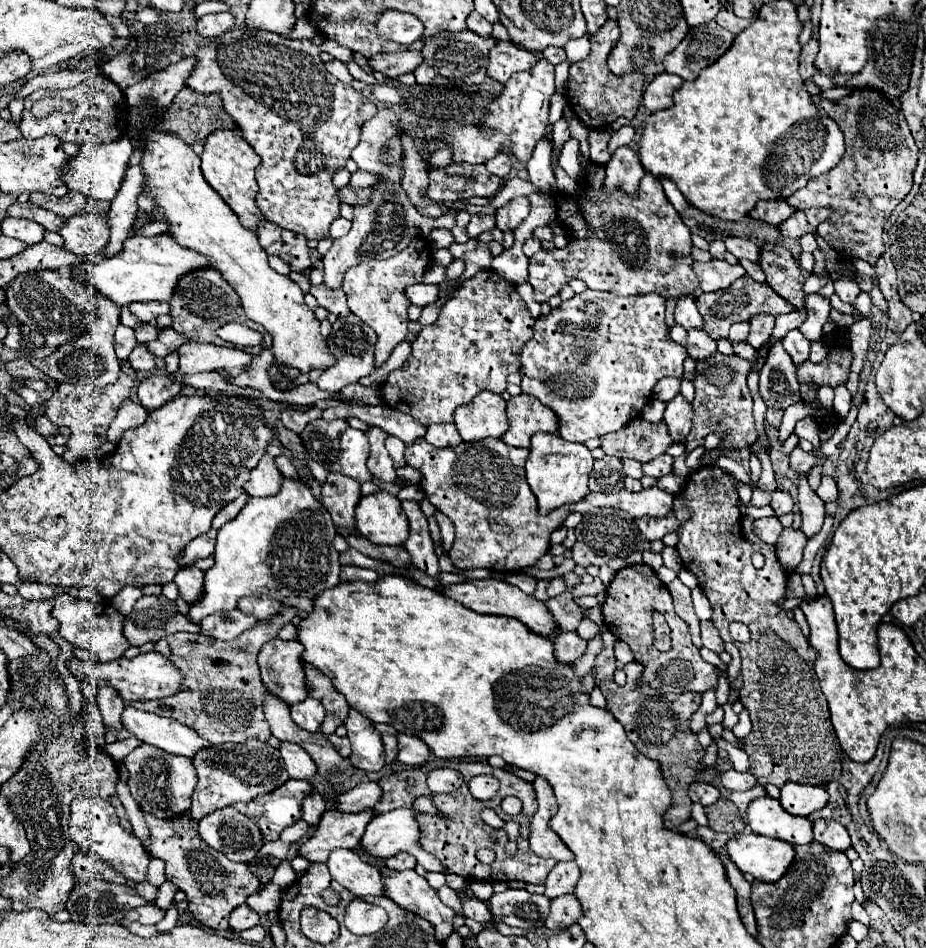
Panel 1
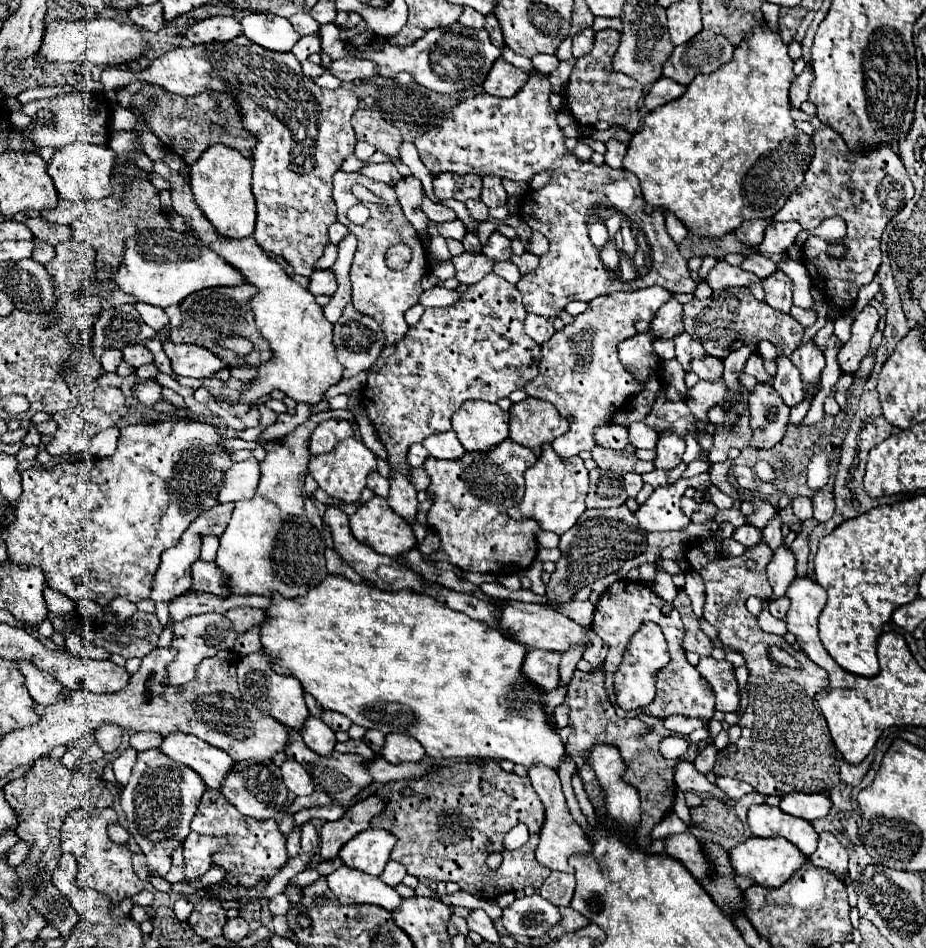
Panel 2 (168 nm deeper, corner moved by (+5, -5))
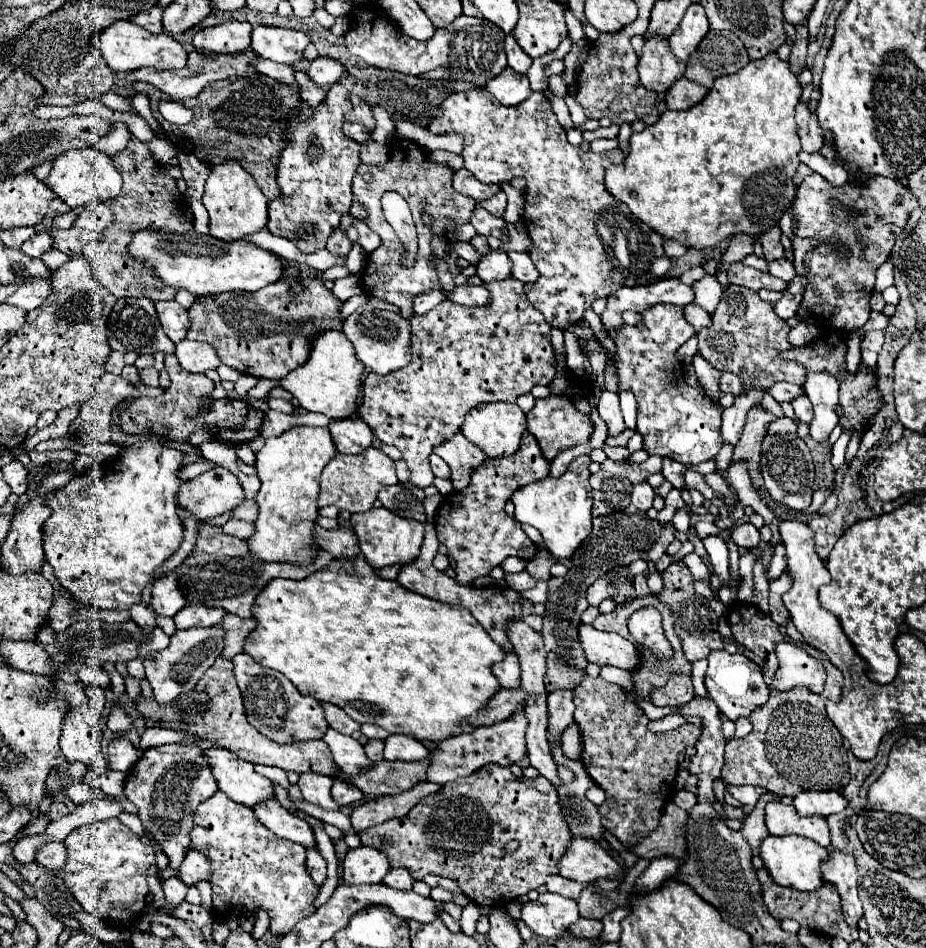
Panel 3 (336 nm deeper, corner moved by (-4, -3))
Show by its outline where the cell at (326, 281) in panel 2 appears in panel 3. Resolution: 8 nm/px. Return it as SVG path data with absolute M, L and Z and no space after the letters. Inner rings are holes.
M337 226L333 232L331 232L331 238L327 240L327 250L337 254L337 256L347 256L349 250L351 250L351 240L347 238L347 232Z

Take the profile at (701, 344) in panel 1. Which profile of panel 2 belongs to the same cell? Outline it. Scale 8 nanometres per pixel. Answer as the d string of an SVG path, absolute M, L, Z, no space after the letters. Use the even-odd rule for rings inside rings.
M704 356L704 358L694 358L690 362L690 370L700 376L700 380L718 380L722 374L722 362L714 356Z

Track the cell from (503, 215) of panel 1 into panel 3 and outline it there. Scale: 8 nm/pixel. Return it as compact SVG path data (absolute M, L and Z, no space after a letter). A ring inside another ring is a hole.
M493 250L489 252L479 264L477 264L477 276L481 282L493 282L493 280L505 280L511 274L511 260L505 252Z

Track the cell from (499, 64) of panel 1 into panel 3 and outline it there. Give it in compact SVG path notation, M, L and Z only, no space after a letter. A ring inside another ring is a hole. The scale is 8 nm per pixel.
M505 68L499 76L487 82L487 90L503 104L503 106L517 106L529 98L531 88L525 74L517 74L511 68Z

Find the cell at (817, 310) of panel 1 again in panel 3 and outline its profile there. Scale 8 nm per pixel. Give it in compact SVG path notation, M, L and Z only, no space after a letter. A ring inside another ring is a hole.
M827 372L809 374L807 382L803 384L803 390L807 398L813 404L815 418L811 422L811 438L815 442L825 442L831 434L831 430L837 426L837 398L839 398L839 384L835 376L827 376Z

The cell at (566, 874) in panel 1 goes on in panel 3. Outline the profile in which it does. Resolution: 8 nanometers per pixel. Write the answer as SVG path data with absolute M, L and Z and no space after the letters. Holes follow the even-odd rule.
M547 876L545 880L545 886L549 892L555 892L555 894L561 894L565 898L571 898L571 900L577 900L581 890L583 890L583 884L579 882L573 882L573 880L567 880L563 876Z

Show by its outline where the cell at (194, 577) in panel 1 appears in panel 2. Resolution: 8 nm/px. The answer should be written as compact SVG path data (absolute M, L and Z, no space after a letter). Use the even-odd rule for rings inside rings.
M186 592L176 596L168 606L170 606L170 616L178 622L190 616L198 616L204 612L220 612L226 614L230 608L251 607L267 609L271 604L268 597L254 596L229 596L220 598L214 594L202 594L202 592Z

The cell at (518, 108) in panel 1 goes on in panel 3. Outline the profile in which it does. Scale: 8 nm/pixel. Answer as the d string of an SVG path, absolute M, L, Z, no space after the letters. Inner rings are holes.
M479 88L453 92L441 102L435 118L429 124L429 130L433 134L465 134L465 168L471 170L477 180L485 184L499 185L519 176L519 172L527 180L529 198L525 198L523 218L529 230L529 238L533 240L529 256L541 278L535 284L527 284L525 294L533 308L537 308L551 326L563 328L567 324L575 324L579 318L583 318L583 312L591 306L595 298L611 296L623 286L649 284L667 274L667 270L671 270L671 260L663 256L663 238L655 236L655 232L651 232L643 222L635 220L629 208L619 204L605 188L605 170L613 164L621 164L621 160L625 158L623 152L615 148L601 156L571 146L543 92L533 92L519 106L503 106L495 100L495 96ZM609 214L613 214L615 224L609 224Z

